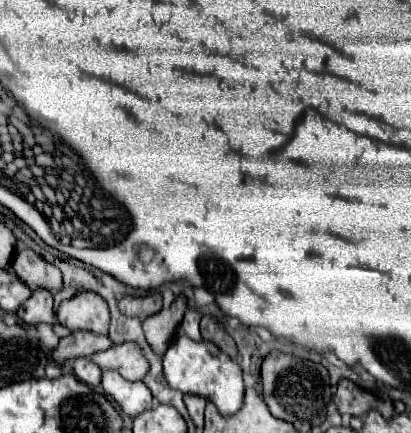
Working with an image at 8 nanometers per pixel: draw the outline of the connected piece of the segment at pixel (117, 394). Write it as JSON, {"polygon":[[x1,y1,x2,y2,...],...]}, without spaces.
{"polygon":[[105,369,101,377,101,387,105,389,105,395,121,405,121,409,131,417,153,407,153,397,147,385,143,381,127,381,119,375,119,371]]}

